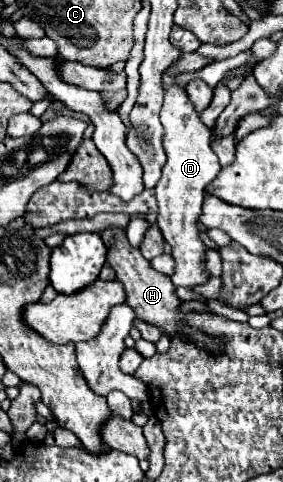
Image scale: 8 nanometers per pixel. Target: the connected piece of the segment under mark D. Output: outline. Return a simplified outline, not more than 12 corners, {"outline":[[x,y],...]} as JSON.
{"outline":[[165,89],[157,225],[171,281],[207,281],[197,219],[221,171],[185,89]]}

